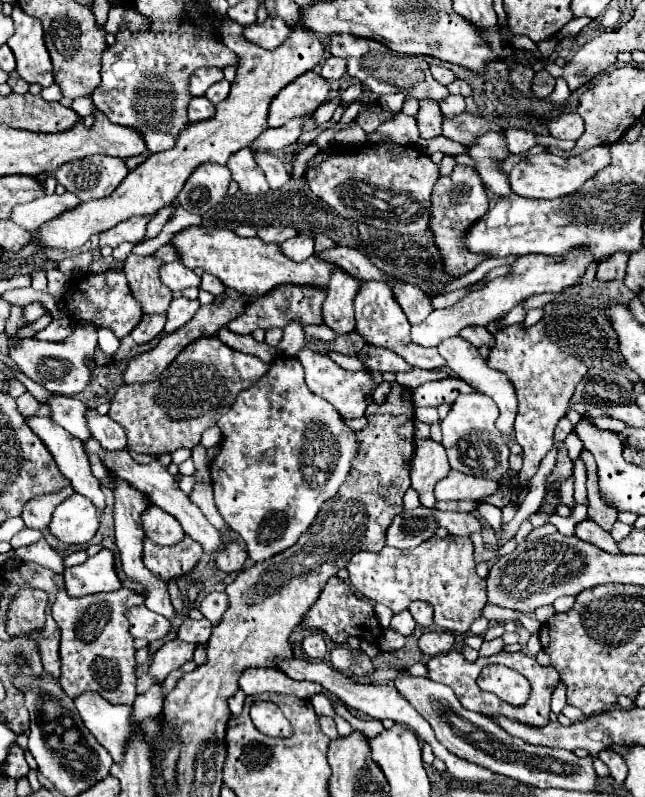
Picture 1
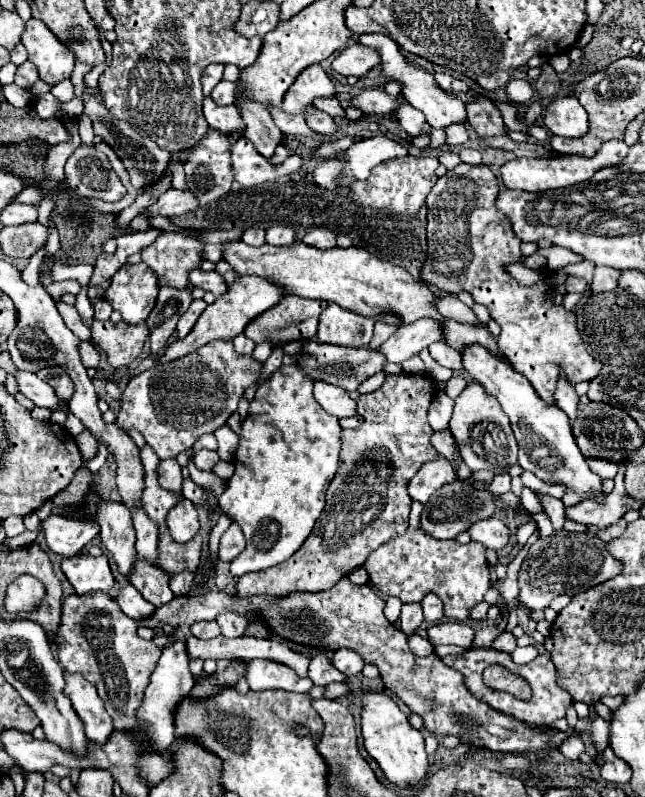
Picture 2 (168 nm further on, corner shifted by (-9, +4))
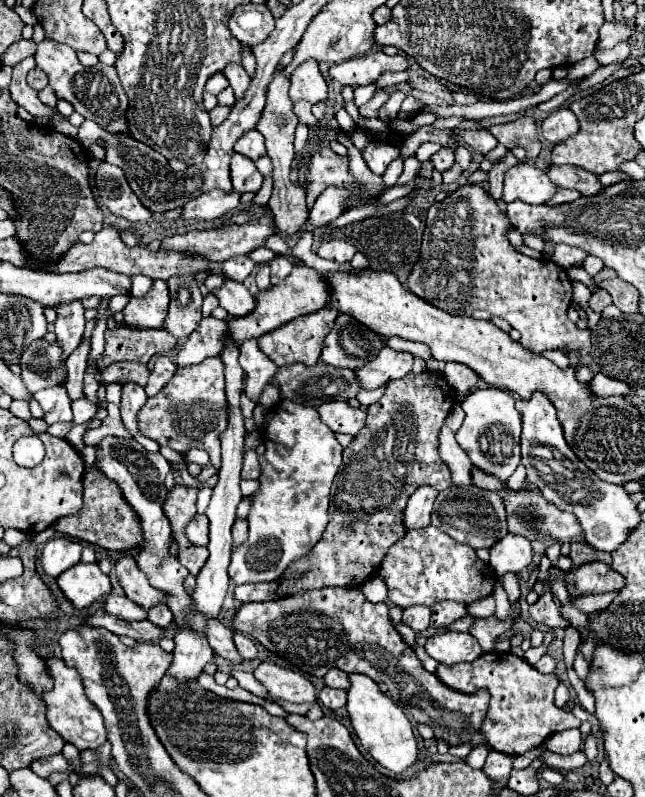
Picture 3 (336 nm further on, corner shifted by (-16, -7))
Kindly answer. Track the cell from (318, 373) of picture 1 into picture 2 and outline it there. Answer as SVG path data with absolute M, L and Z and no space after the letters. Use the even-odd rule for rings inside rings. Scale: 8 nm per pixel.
M323 381L315 383L315 397L317 403L335 417L351 417L357 413L357 403L351 399L349 391L337 389L337 385L329 385Z

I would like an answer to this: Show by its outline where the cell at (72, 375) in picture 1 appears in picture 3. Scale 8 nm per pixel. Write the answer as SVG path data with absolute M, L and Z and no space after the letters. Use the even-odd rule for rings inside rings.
M64 386L40 390L34 394L34 398L40 402L40 406L44 410L44 422L48 426L54 422L60 422L60 420L72 420L70 398L68 398Z

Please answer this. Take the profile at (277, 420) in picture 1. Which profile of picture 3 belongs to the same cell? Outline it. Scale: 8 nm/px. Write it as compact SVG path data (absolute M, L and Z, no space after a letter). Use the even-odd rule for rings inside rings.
M282 400L272 414L270 424L264 430L264 444L266 452L259 457L262 469L260 476L260 490L254 494L254 504L248 512L248 530L250 536L244 544L232 550L232 562L228 568L228 576L234 584L248 584L248 582L272 582L284 574L284 570L296 558L304 556L316 540L320 540L326 524L328 524L328 502L330 502L330 488L338 468L342 464L342 446L334 438L334 432L326 428L320 420L318 412L310 406L296 404L292 400Z

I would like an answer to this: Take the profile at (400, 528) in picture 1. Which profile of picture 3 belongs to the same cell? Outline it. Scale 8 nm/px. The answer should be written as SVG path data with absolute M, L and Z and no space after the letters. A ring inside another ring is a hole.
M472 484L470 486L450 486L436 496L434 510L432 510L432 526L440 528L448 536L452 536L456 542L472 546L474 550L492 548L492 544L496 544L508 534L506 510L504 510L500 496L496 492L480 490Z

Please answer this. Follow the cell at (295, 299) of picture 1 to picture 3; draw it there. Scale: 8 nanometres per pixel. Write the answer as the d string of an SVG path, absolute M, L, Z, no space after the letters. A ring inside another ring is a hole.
M324 308L324 310L318 310L314 314L308 314L308 316L300 316L264 336L258 338L258 344L260 344L260 350L276 364L276 366L288 366L288 364L306 364L306 366L314 366L320 358L320 352L322 352L322 344L324 344L324 336L332 330L332 324L336 320L338 312L336 308Z

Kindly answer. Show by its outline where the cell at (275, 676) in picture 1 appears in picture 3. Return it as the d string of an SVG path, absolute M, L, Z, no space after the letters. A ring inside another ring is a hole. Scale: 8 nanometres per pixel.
M262 662L254 670L254 676L260 684L266 686L270 696L274 698L282 698L288 702L314 702L316 700L316 688L312 686L310 680L278 664Z

